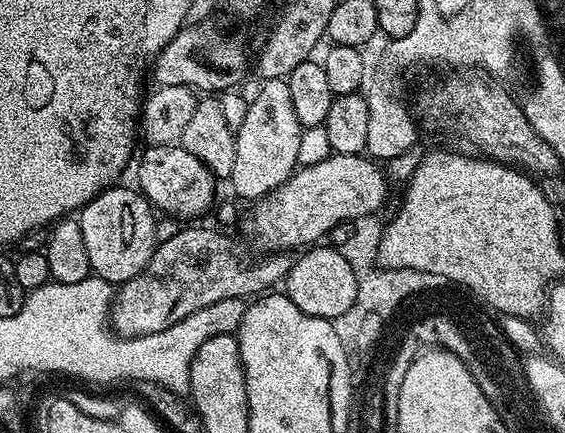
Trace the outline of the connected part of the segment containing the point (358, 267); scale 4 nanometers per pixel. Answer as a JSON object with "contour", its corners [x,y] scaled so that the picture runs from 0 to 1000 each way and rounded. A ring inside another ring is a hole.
{"contour":[[[669,494],[653,499],[635,499],[627,513],[623,550],[600,570],[602,582],[616,600],[618,612],[625,617],[627,640],[634,649],[634,681],[623,718],[639,714],[639,732],[646,727],[664,727],[671,732],[671,758],[683,762],[692,746],[692,732],[704,714],[706,704],[717,697],[724,686],[743,684],[752,670],[773,667],[793,658],[793,649],[784,635],[763,635],[759,628],[731,624],[729,619],[681,621],[662,617],[657,624],[657,603],[660,612],[660,589],[664,566],[674,557],[680,513]],[[657,577],[657,589],[653,580]]]}

